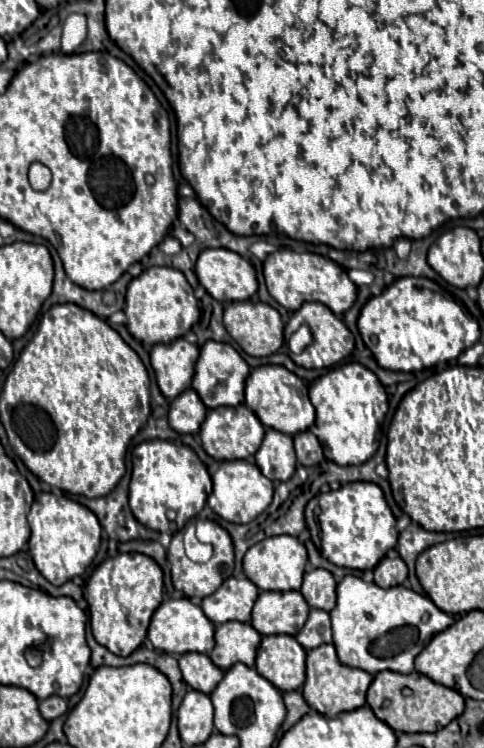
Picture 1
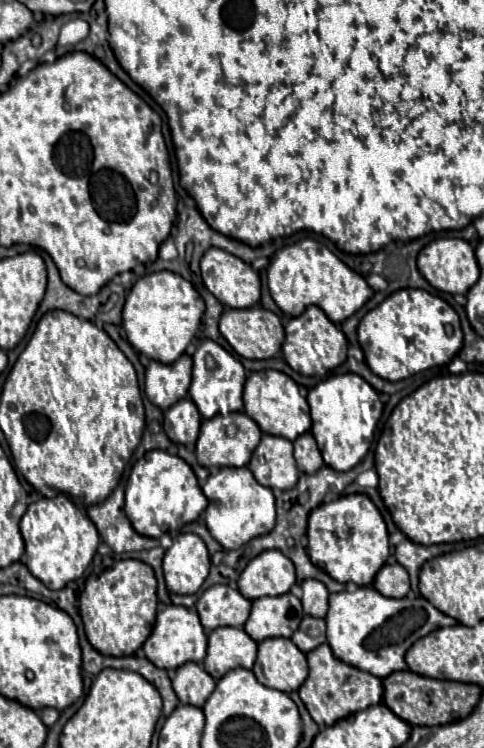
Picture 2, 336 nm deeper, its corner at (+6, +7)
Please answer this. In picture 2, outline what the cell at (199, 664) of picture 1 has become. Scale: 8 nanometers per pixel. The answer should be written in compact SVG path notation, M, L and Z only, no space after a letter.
M186 663L176 669L174 679L172 679L172 687L174 687L180 703L202 707L206 703L206 699L210 697L210 693L214 691L216 683L204 671L202 665Z

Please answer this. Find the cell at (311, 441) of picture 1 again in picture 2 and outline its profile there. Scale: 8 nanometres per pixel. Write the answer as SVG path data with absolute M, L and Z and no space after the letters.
M304 433L294 441L294 457L302 473L316 473L316 469L324 465L320 449L310 433Z

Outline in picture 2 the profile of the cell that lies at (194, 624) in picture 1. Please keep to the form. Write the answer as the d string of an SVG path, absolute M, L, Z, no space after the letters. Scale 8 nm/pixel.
M168 605L164 611L158 613L152 635L146 639L142 649L146 653L146 659L152 661L152 665L156 665L158 669L174 671L180 665L190 663L190 661L202 663L202 659L206 657L206 635L196 613L180 605Z

